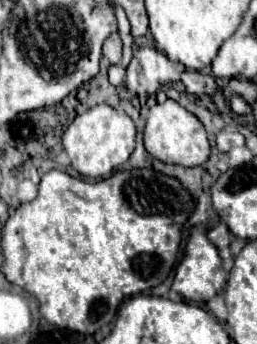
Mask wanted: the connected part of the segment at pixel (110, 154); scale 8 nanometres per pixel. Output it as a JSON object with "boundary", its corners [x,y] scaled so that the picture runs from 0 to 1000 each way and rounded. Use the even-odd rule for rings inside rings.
{"boundary":[[[374,305],[335,328],[304,334],[241,392],[241,416],[280,468],[280,485],[311,509],[358,520],[428,515],[467,480],[482,480],[506,445],[521,439],[521,404],[529,404],[521,352],[490,328],[436,317],[428,305]]]}

